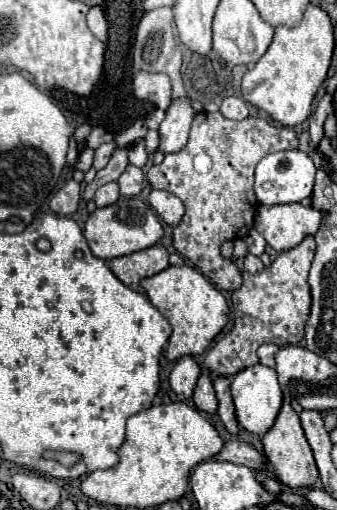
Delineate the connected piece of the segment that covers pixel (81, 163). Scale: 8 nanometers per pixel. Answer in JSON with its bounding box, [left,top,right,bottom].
[75,148,95,172]

